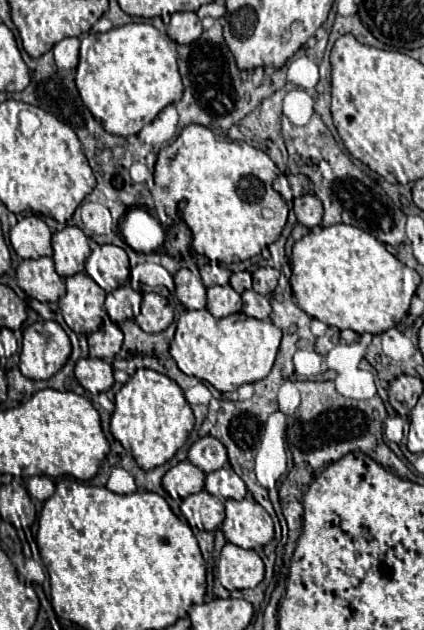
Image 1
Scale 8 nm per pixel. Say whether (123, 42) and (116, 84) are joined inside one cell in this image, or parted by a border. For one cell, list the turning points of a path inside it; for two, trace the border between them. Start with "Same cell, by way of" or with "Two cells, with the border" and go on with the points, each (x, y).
Same cell, by way of (123, 64)

